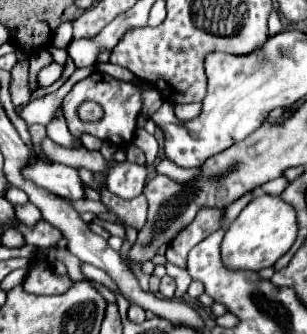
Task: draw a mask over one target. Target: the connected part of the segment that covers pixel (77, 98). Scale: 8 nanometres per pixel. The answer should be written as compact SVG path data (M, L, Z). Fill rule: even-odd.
M95 71L91 73L87 79L79 81L77 85L73 85L73 89L65 95L65 101L63 101L63 113L65 113L65 119L67 119L67 127L71 131L71 135L81 141L81 135L83 133L89 133L93 137L99 137L101 141L109 141L113 143L115 147L127 147L131 141L133 141L133 135L135 135L135 121L139 117L139 111L141 111L141 89L133 83L125 83L121 79L115 79L107 73L101 73L101 71ZM83 101L97 101L105 115L99 123L83 123L79 117L77 117L77 107L83 103Z

